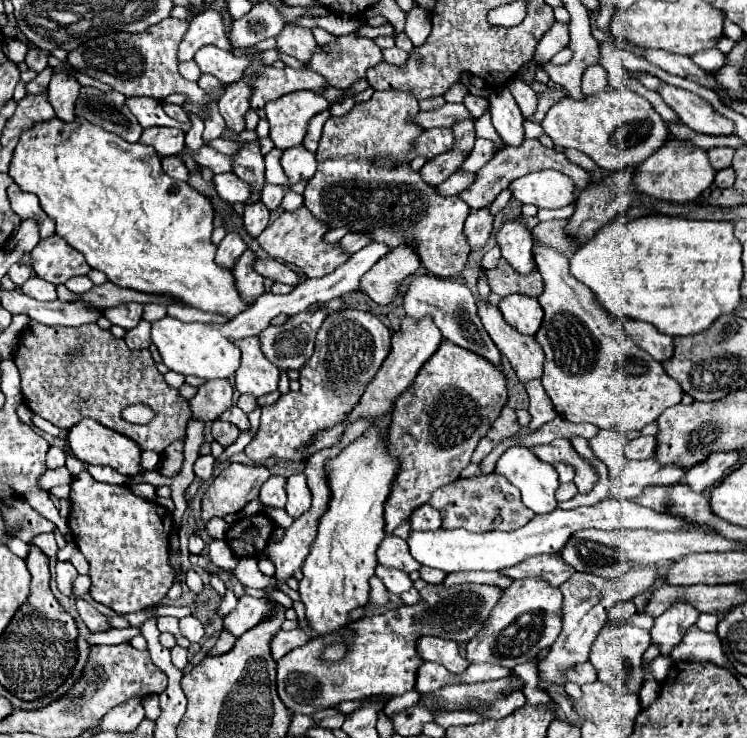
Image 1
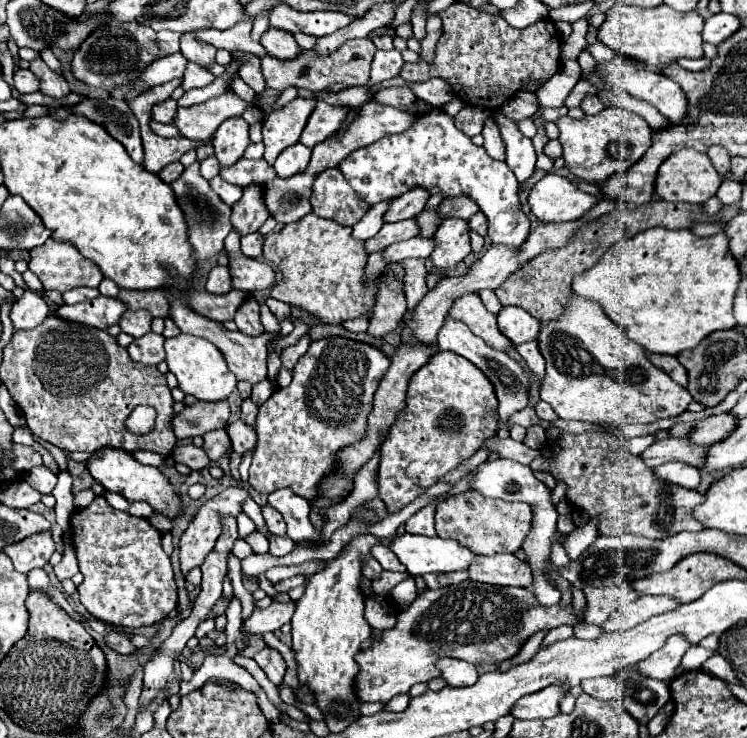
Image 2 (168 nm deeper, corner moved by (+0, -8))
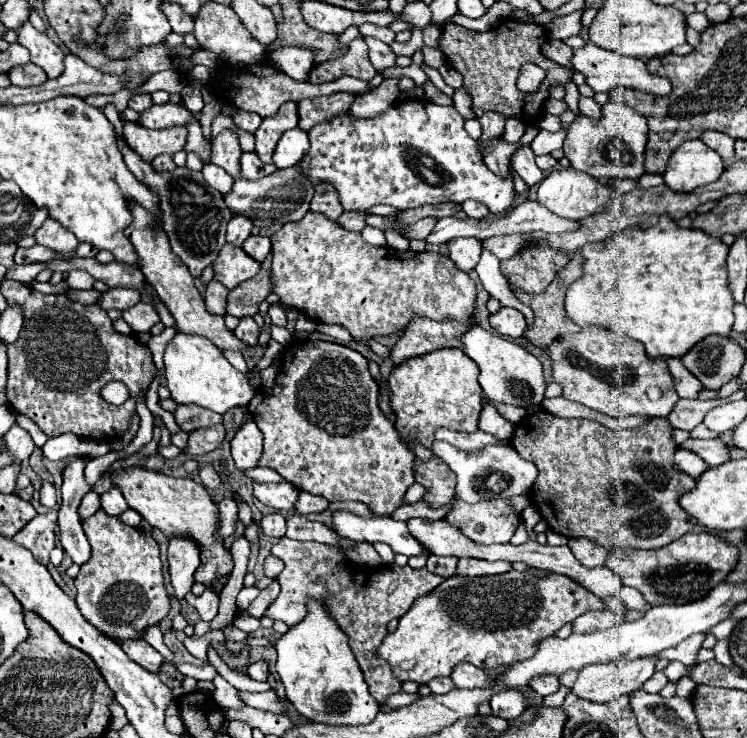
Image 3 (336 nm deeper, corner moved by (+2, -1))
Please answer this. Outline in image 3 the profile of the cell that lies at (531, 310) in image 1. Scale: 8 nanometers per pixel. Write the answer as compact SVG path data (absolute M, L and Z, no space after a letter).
M501 307L495 315L489 317L489 323L497 333L505 337L521 337L527 329L523 313L513 307Z

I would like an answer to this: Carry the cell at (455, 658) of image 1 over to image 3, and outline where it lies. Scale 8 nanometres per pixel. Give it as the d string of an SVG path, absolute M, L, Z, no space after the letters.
M461 663L461 667L455 667L451 679L461 689L489 689L495 685L483 669L473 667L471 663Z

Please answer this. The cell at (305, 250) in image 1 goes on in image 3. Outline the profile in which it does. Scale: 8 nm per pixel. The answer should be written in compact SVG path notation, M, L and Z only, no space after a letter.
M307 213L301 221L283 225L273 237L273 293L299 309L311 321L345 327L353 339L375 339L403 331L413 317L467 321L475 315L475 283L455 263L435 251L395 251L369 245L361 233L349 233L321 213Z

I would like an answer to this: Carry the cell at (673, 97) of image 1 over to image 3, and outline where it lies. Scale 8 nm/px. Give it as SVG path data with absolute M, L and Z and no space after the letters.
M587 43L581 49L575 49L573 57L571 57L571 65L573 65L575 71L585 75L585 81L593 91L611 91L617 85L625 85L625 87L639 89L639 91L653 93L653 95L661 95L661 97L669 95L669 91L671 91L669 79L649 75L647 67L645 67L645 63L641 59L621 55L621 53L615 53L615 51L609 51L609 49L601 49L597 45L593 45L593 43Z

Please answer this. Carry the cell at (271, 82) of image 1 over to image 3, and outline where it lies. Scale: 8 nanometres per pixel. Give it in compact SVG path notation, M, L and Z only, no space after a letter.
M163 103L163 105L153 105L147 111L139 113L137 123L147 129L167 129L175 125L185 125L191 117L193 113L187 107Z

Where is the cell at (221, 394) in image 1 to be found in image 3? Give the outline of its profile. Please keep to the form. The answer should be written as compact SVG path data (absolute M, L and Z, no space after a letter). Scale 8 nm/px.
M179 405L175 409L175 421L179 425L181 431L195 431L195 429L201 429L201 427L209 427L209 425L217 425L223 421L221 415L217 415L215 411L209 411L209 409L201 409L197 405Z

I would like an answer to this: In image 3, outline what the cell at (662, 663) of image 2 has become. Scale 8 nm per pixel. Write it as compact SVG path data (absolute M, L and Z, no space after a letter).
M651 657L589 665L579 671L571 693L593 703L607 703L621 695L635 693L653 673L655 661Z

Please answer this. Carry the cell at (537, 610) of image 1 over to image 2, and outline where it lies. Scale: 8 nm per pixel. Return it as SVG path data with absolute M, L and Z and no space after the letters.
M499 458L495 462L485 462L477 466L477 478L471 484L471 490L481 492L485 498L505 498L507 502L527 502L533 510L533 522L531 522L531 530L529 536L523 542L523 552L527 556L527 562L533 570L533 584L531 584L531 594L535 596L539 606L553 606L561 600L561 594L557 588L553 588L547 580L547 566L549 566L549 558L551 558L551 546L553 546L553 536L557 532L555 524L557 524L557 510L555 504L551 500L551 490L533 476L533 470L529 466L523 466L515 460L505 460Z

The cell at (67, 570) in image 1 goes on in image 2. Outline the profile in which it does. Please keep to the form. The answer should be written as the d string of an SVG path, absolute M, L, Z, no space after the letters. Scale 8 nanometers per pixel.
M65 542L65 552L63 552L63 560L53 568L55 570L55 576L59 580L65 580L65 578L73 578L79 568L77 568L77 558L75 558L75 550L71 546L71 542Z

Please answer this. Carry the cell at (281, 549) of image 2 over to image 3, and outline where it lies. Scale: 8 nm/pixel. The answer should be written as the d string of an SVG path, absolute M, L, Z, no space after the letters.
M281 537L279 543L273 545L271 553L275 557L279 557L279 559L285 561L285 569L277 577L279 585L281 585L281 593L275 599L275 603L271 603L271 607L267 609L267 615L271 619L279 619L279 621L287 623L289 627L295 627L307 615L307 601L309 599L323 601L329 607L331 617L337 621L337 625L341 627L341 631L347 635L349 647L353 649L353 653L357 657L357 663L359 663L359 667L363 671L365 683L369 685L369 693L373 695L373 699L379 705L383 705L389 695L399 693L401 691L401 681L393 675L391 665L385 659L379 657L377 647L379 647L379 643L387 635L387 623L391 619L401 619L409 611L409 607L413 605L415 599L431 593L445 579L429 573L427 569L411 569L409 565L399 567L395 563L393 565L379 565L379 567L371 567L371 569L369 567L355 567L355 565L349 565L347 563L347 557L345 557L345 553L339 547L323 545L323 543L313 543L313 541L293 541L293 539L287 539L287 537Z

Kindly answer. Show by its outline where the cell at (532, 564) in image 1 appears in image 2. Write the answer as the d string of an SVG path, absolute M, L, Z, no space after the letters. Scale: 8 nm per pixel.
M493 554L479 556L475 566L469 570L471 580L493 584L493 586L521 586L527 588L531 582L531 572L527 562L519 560L515 554Z

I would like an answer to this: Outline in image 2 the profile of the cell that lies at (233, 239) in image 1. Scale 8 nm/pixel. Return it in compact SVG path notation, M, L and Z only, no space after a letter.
M215 266L211 272L209 272L209 278L207 278L207 286L205 286L209 292L213 294L225 294L231 290L231 274L229 274L229 266Z

